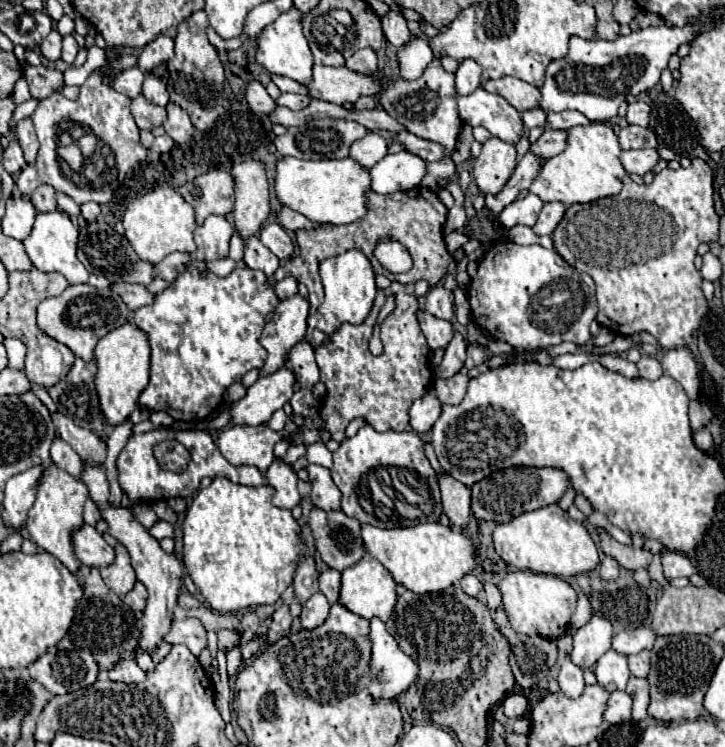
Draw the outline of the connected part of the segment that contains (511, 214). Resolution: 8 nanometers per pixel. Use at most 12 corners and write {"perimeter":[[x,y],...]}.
{"perimeter":[[529,193],[515,199],[499,215],[507,229],[533,227],[543,201]]}

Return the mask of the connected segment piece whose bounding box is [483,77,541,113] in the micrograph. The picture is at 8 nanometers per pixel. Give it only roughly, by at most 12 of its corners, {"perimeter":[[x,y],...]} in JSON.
{"perimeter":[[521,79],[485,81],[519,113],[541,107],[541,91]]}

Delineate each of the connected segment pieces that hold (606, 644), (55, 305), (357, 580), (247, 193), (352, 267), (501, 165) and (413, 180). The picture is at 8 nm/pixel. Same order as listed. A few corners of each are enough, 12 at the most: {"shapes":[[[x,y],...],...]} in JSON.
{"shapes":[[[593,613],[573,635],[571,661],[593,667],[611,649],[611,621]],[[69,285],[37,307],[37,325],[75,357],[125,325],[111,289]],[[373,557],[341,573],[339,603],[387,621],[397,583]],[[263,161],[231,167],[233,219],[241,237],[255,235],[269,215]],[[361,251],[321,261],[325,299],[315,313],[329,335],[369,315],[375,273]],[[491,137],[473,177],[483,195],[497,193],[517,165],[517,149]],[[399,151],[369,169],[371,191],[389,195],[419,187],[421,157]]]}

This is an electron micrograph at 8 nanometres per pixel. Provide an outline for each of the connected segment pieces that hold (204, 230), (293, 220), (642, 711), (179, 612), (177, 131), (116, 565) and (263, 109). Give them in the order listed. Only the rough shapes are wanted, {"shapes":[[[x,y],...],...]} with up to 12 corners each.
{"shapes":[[[209,215],[195,229],[199,261],[227,257],[233,225]],[[281,209],[281,225],[289,231],[311,229],[311,223],[301,213]],[[631,675],[625,691],[633,699],[633,719],[647,717],[649,683]],[[180,606],[173,611],[165,643],[183,643],[199,657],[207,645],[201,621]],[[167,103],[165,133],[175,143],[191,139],[193,123],[177,105]],[[123,545],[115,561],[99,569],[103,581],[119,597],[135,585],[135,571]],[[249,81],[245,101],[253,113],[269,115],[275,101],[259,81]]]}

